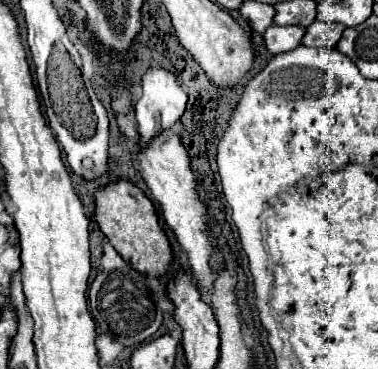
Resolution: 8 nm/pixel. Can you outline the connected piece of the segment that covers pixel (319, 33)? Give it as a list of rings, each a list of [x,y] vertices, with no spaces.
[[[316,20],[314,24],[310,24],[306,28],[306,34],[302,38],[304,46],[326,46],[326,48],[336,48],[338,40],[342,38],[342,32],[346,30],[346,26],[342,24],[328,24],[328,22],[320,22]]]

